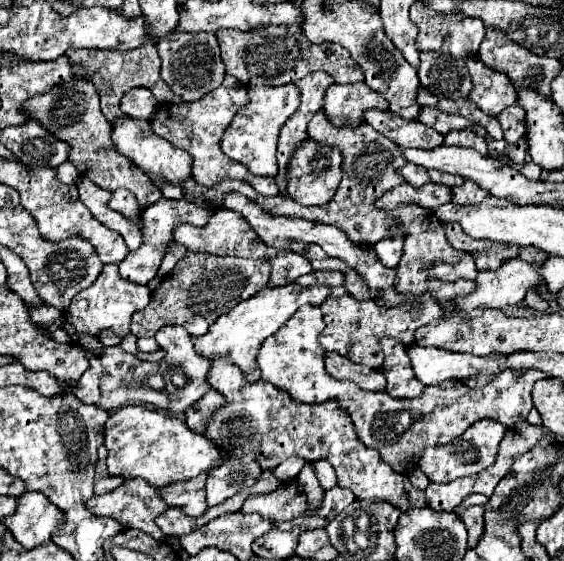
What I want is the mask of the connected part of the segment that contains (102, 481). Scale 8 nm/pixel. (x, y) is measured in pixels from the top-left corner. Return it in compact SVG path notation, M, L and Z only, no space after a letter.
M101 446L99 448L99 460L97 460L97 466L95 466L95 494L97 496L105 494L105 492L113 492L123 482L123 478L111 478L107 474L105 458L107 458L107 450Z

